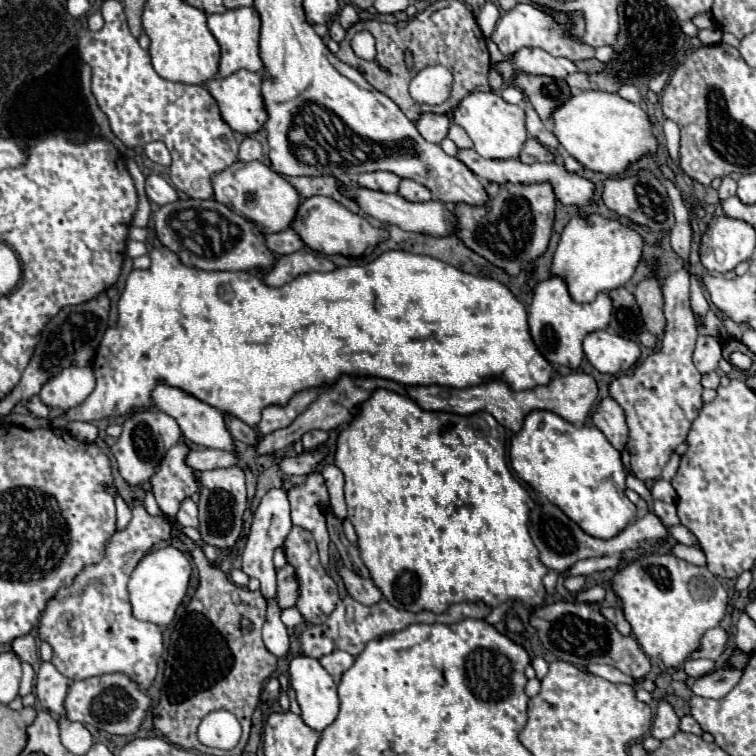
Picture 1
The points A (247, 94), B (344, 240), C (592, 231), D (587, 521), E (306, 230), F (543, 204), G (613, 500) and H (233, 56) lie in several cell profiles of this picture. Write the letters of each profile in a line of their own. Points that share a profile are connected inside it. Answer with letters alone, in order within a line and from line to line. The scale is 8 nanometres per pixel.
A
B E
C
D G
F
H

